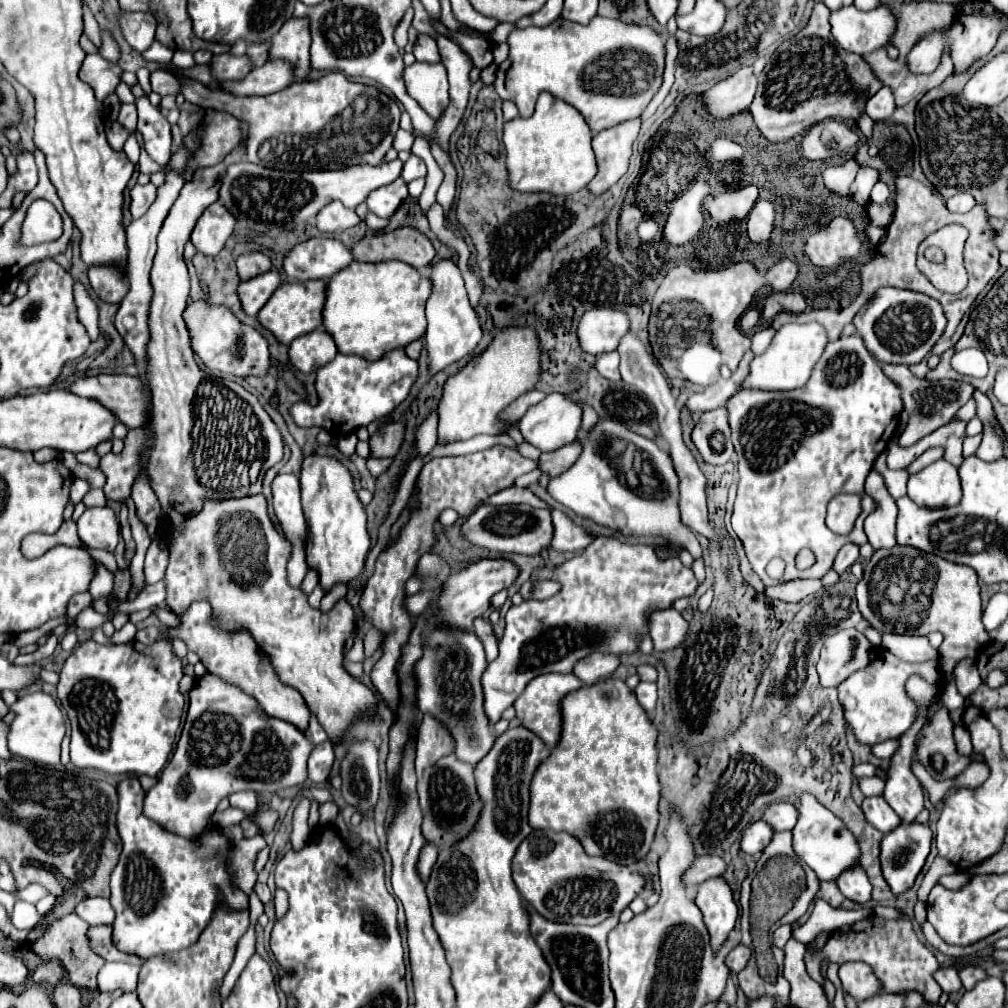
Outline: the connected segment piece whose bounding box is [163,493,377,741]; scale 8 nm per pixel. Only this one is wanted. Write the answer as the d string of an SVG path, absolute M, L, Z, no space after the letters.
M249 495L241 499L205 501L201 513L191 513L181 525L163 525L163 533L171 535L169 565L165 569L167 585L167 609L175 615L183 613L193 601L209 601L213 609L213 625L225 631L245 629L255 639L257 647L269 657L279 681L297 689L307 701L309 709L317 713L319 723L325 727L329 739L337 741L349 725L353 725L363 713L373 713L377 707L375 693L361 681L351 677L343 669L345 639L355 633L355 613L347 599L341 599L325 617L319 609L309 607L307 595L287 583L287 561L291 555L291 543L275 531L269 515L265 497Z

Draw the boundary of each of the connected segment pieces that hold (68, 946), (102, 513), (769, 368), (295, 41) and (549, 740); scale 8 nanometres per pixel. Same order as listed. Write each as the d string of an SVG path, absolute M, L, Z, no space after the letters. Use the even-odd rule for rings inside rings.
M75 913L65 915L61 919L55 919L45 929L45 933L35 943L31 943L31 951L39 955L41 959L57 959L61 967L67 971L69 981L73 985L97 985L97 973L103 967L103 957L91 951L89 941L87 941L87 929L89 925L81 921L79 917L75 917Z
M91 507L79 517L77 533L87 547L115 551L119 543L119 521L109 507Z
M787 323L777 329L771 345L763 355L753 357L749 365L749 375L745 377L741 389L761 389L761 391L791 391L803 387L811 375L813 365L821 357L827 345L825 329L819 323Z
M291 17L285 25L273 35L269 59L287 59L297 69L297 81L303 81L309 73L309 19Z
M547 673L547 675L539 675L535 679L529 681L529 685L525 687L525 691L521 693L521 697L517 697L517 701L513 703L517 719L521 721L521 725L529 731L533 731L549 749L557 745L559 741L559 733L561 733L561 711L559 711L559 701L571 693L581 689L583 683L573 675L573 673Z

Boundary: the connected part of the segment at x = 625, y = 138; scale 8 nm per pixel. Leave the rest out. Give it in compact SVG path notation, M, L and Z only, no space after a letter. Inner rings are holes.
M631 119L593 135L597 175L587 185L589 193L601 195L625 175L631 157L631 145L639 133L639 125L639 119Z

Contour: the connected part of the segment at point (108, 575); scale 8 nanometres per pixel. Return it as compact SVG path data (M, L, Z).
M93 559L93 565L95 565L95 573L93 573L93 579L89 583L89 595L93 599L101 599L101 597L107 597L111 587L113 587L113 573L107 571L103 567L103 563L99 563L95 559Z

